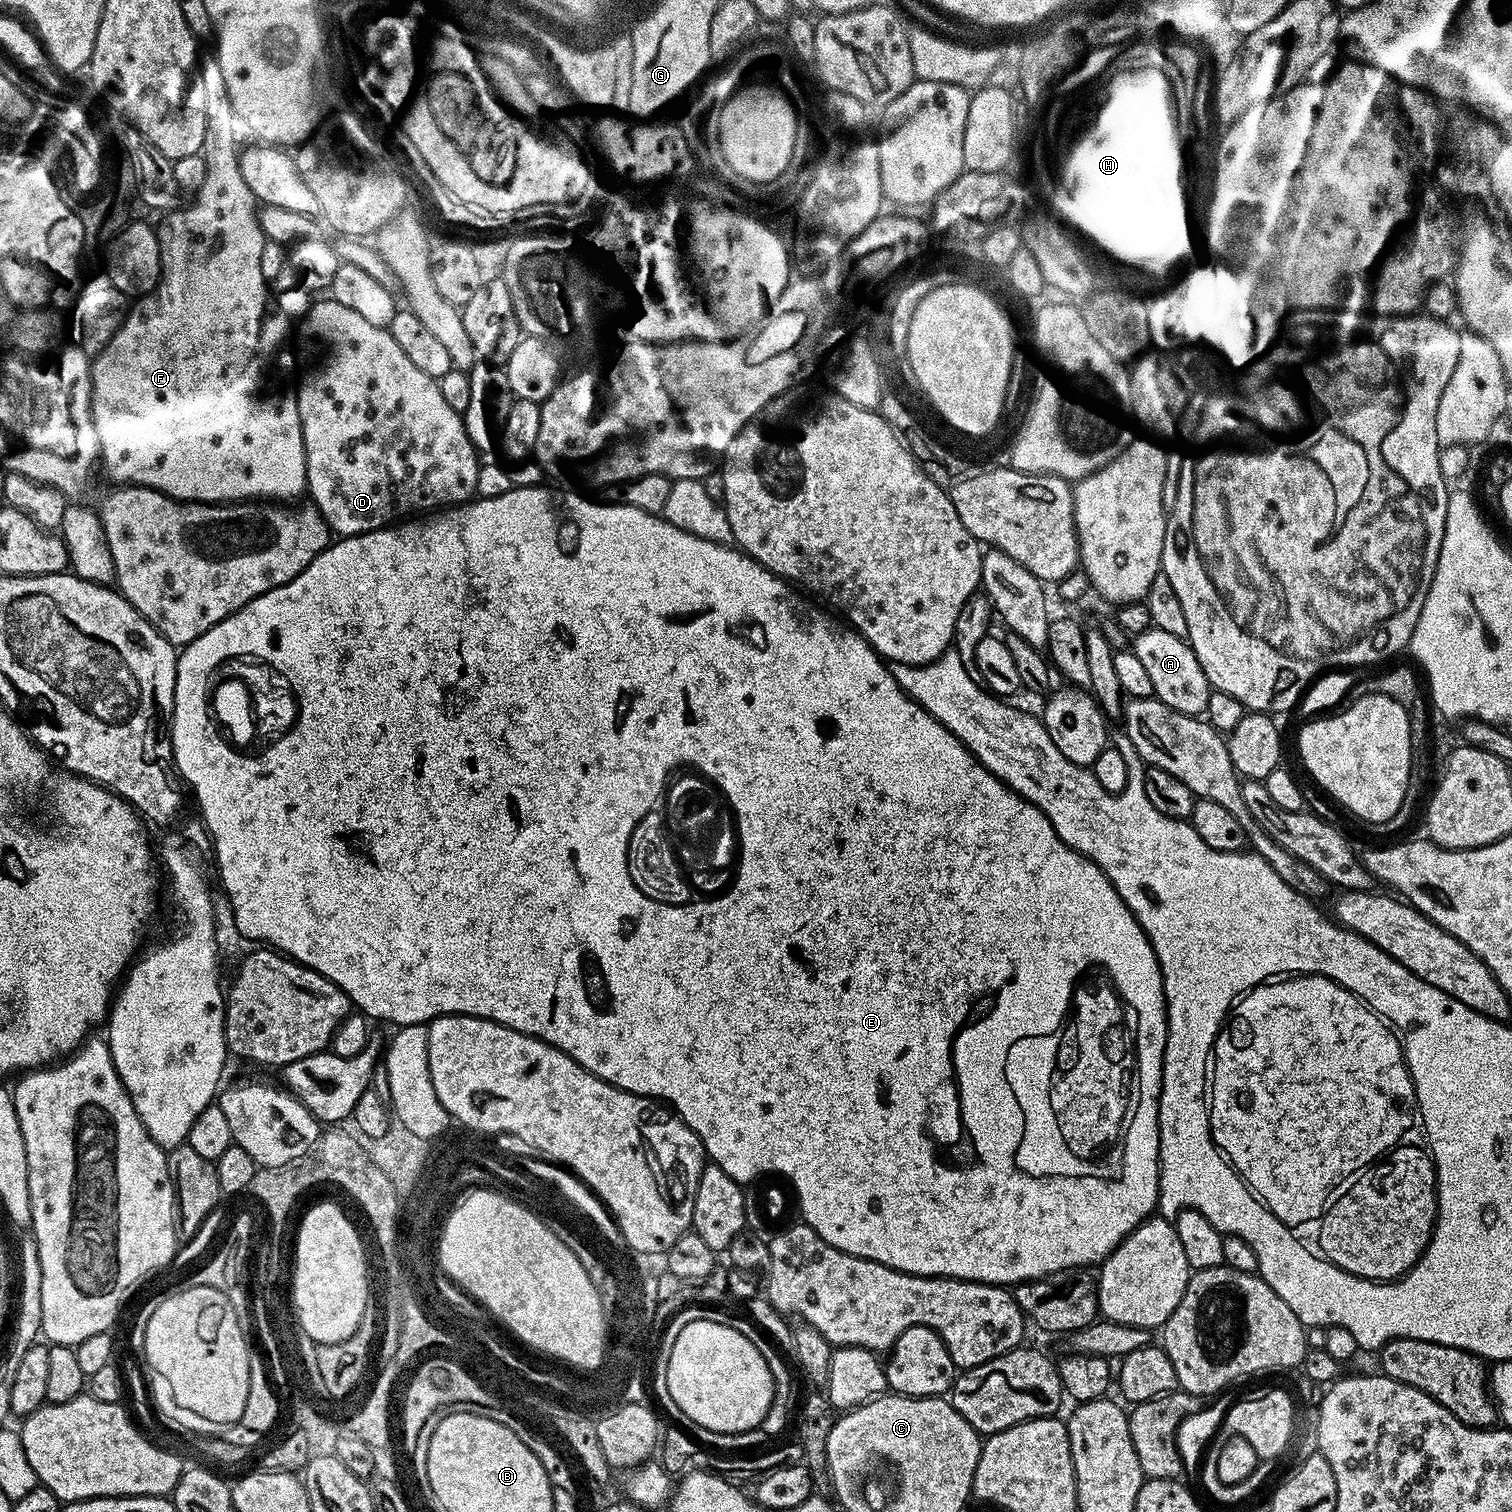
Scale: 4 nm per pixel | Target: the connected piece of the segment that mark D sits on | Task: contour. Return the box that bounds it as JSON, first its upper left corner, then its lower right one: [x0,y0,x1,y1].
[296,298,481,538]

